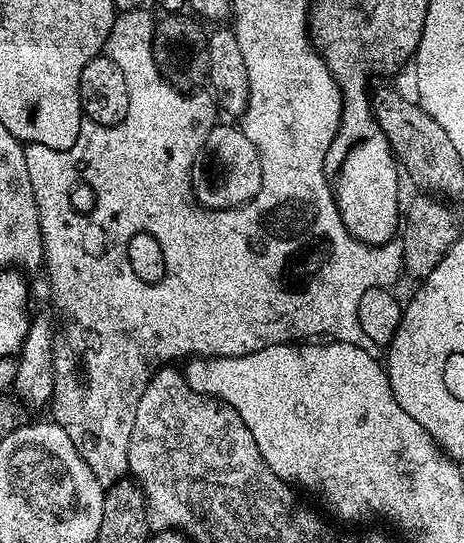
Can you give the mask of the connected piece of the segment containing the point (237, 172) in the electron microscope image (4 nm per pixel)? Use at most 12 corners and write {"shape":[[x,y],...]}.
{"shape":[[216,123],[191,187],[204,209],[261,191],[261,155],[235,123]]}

